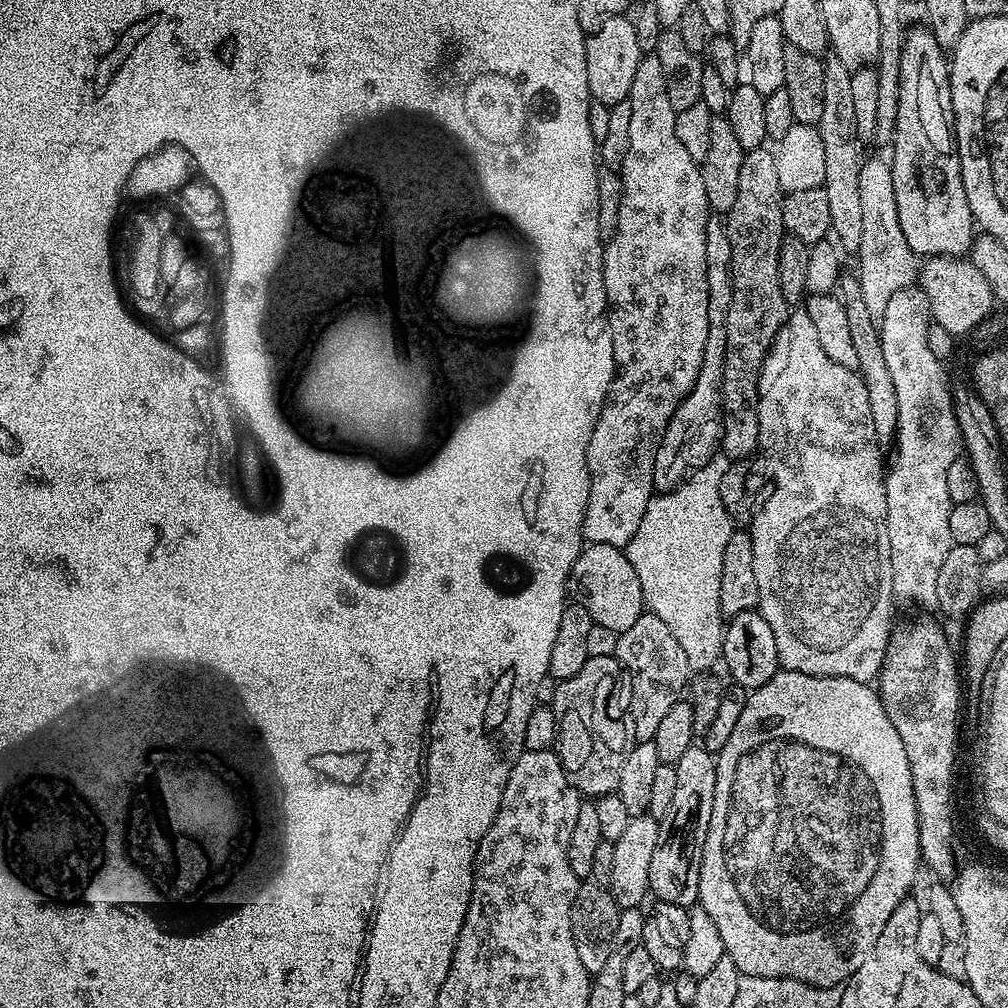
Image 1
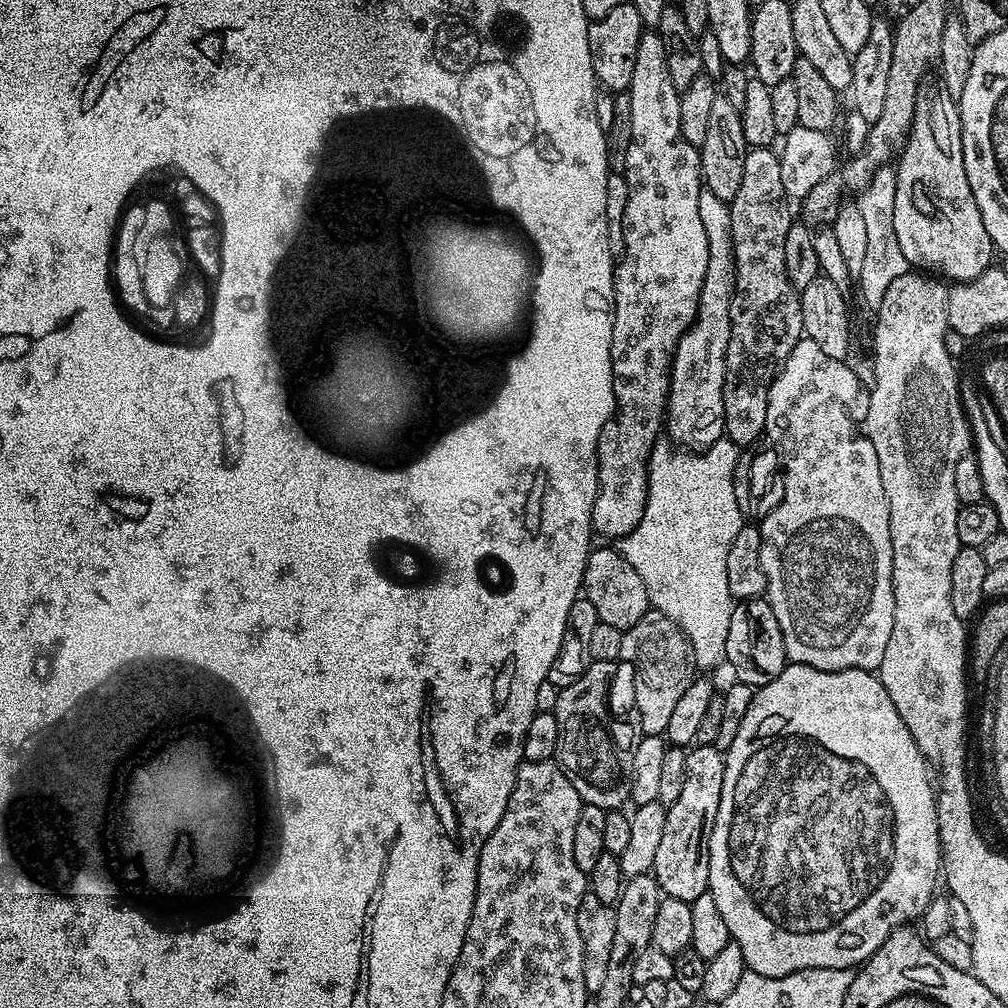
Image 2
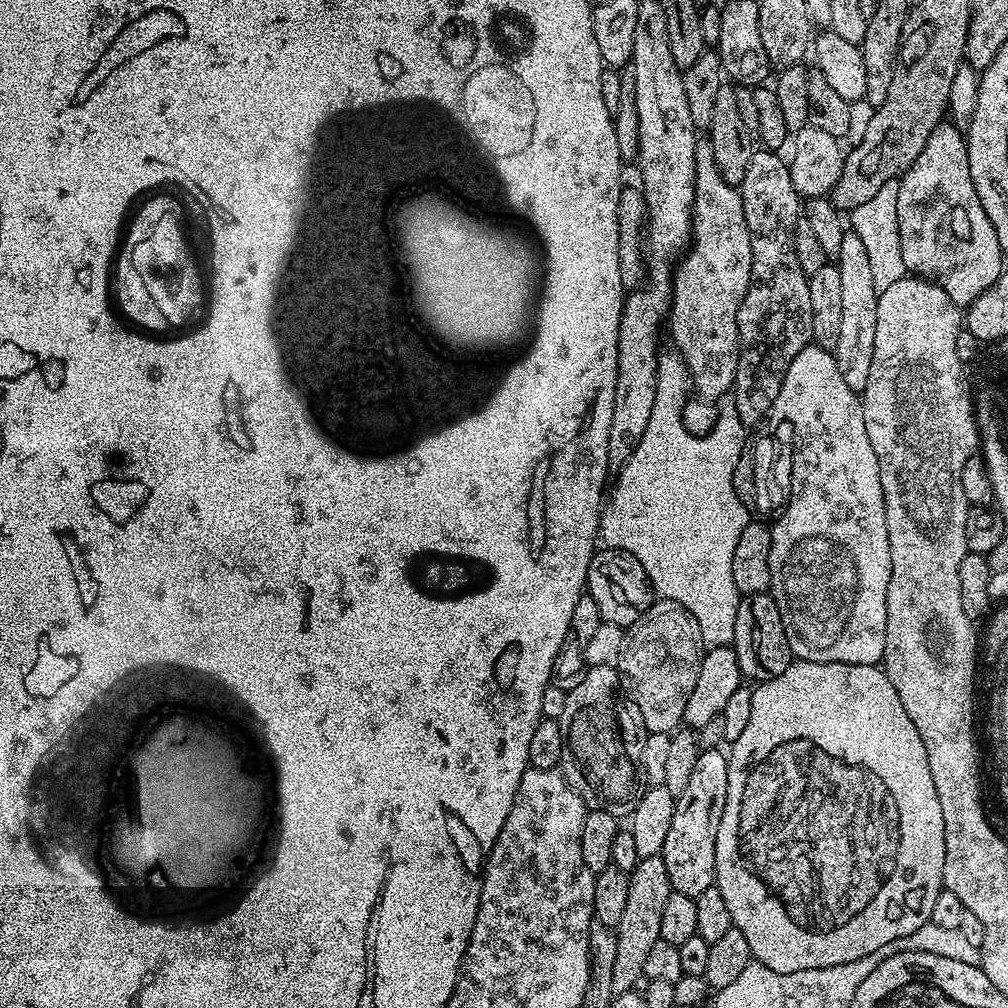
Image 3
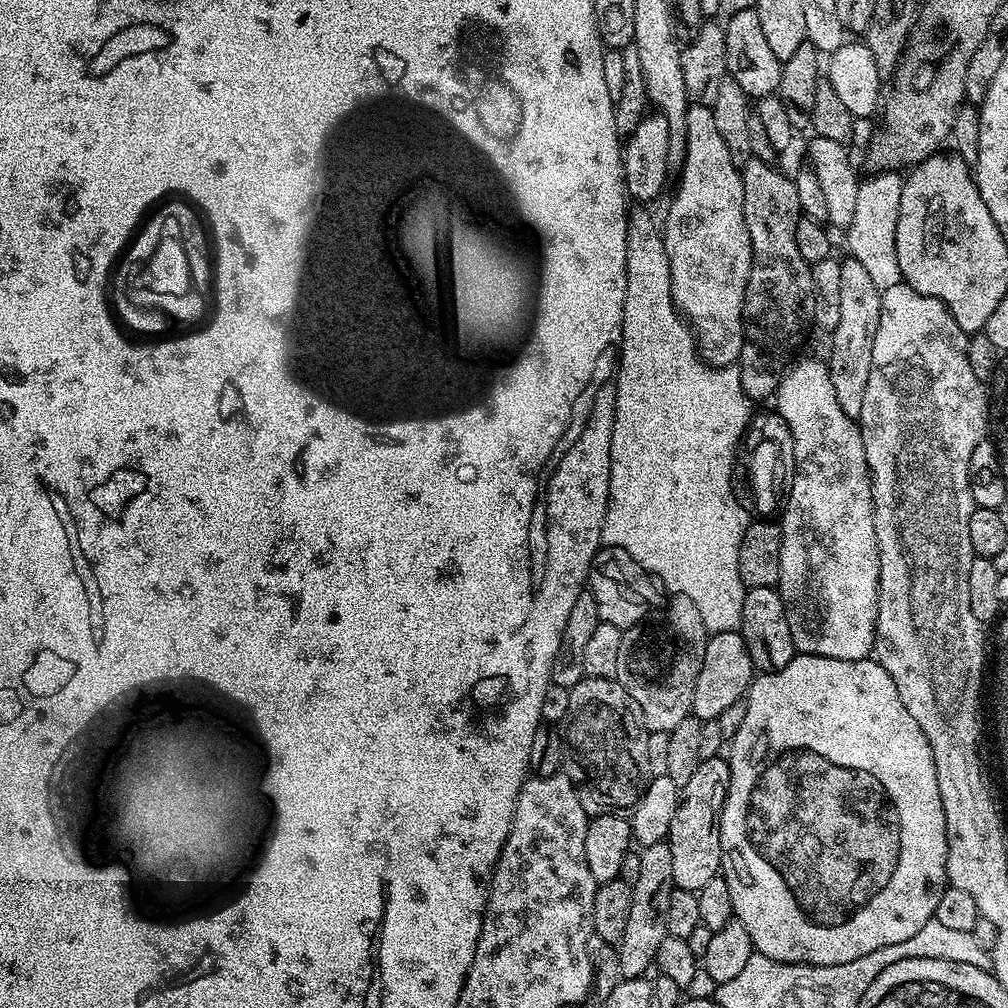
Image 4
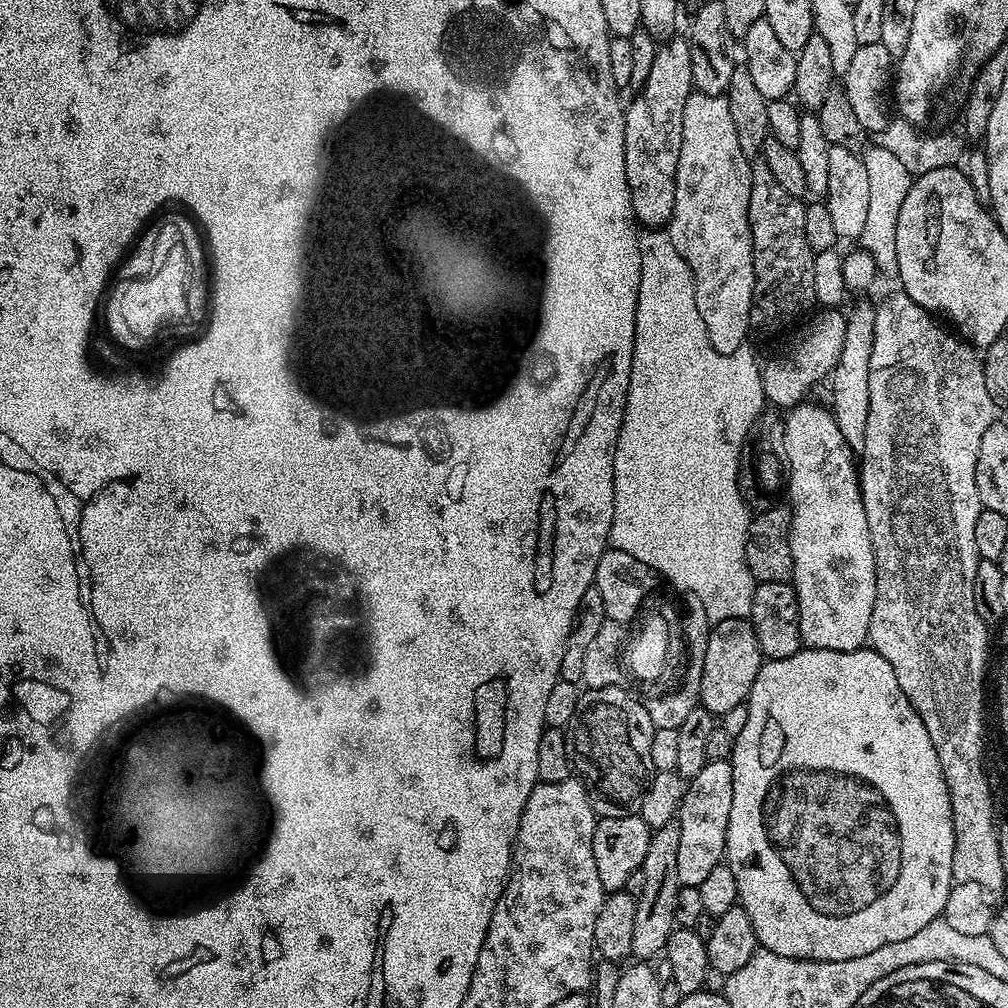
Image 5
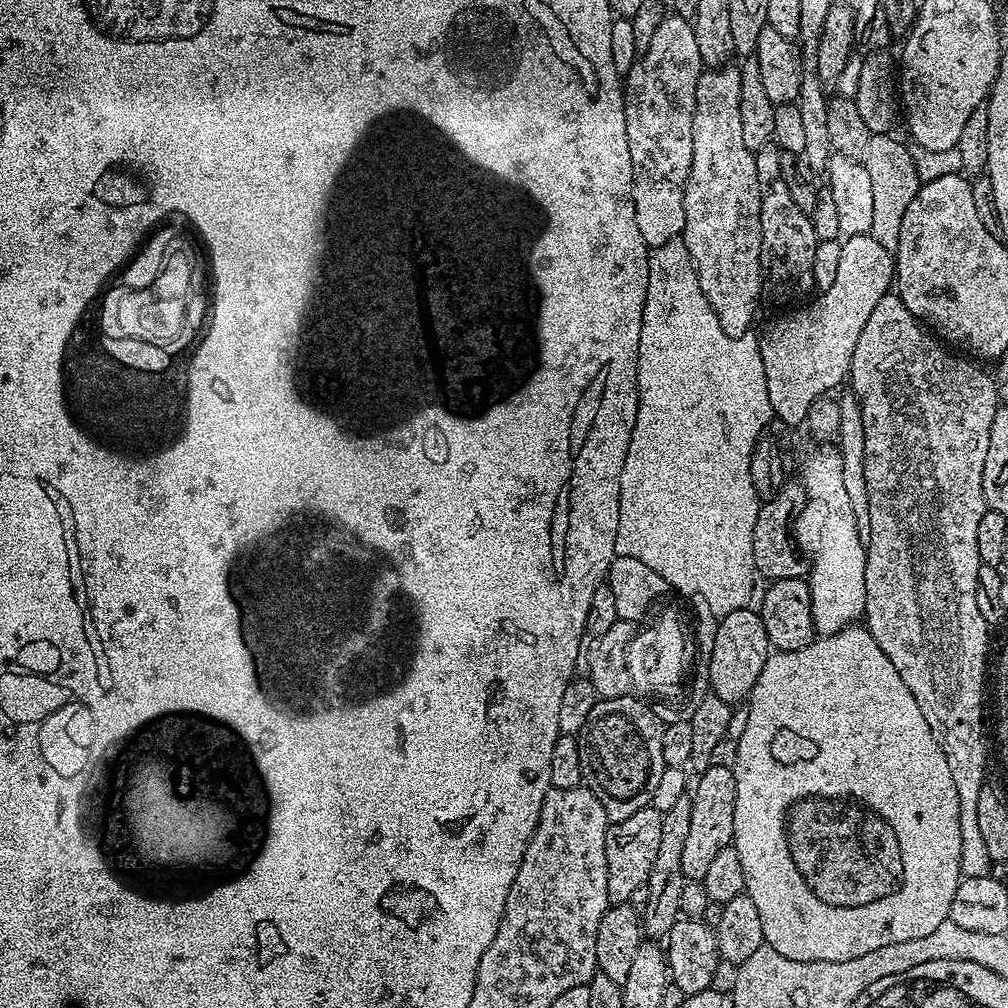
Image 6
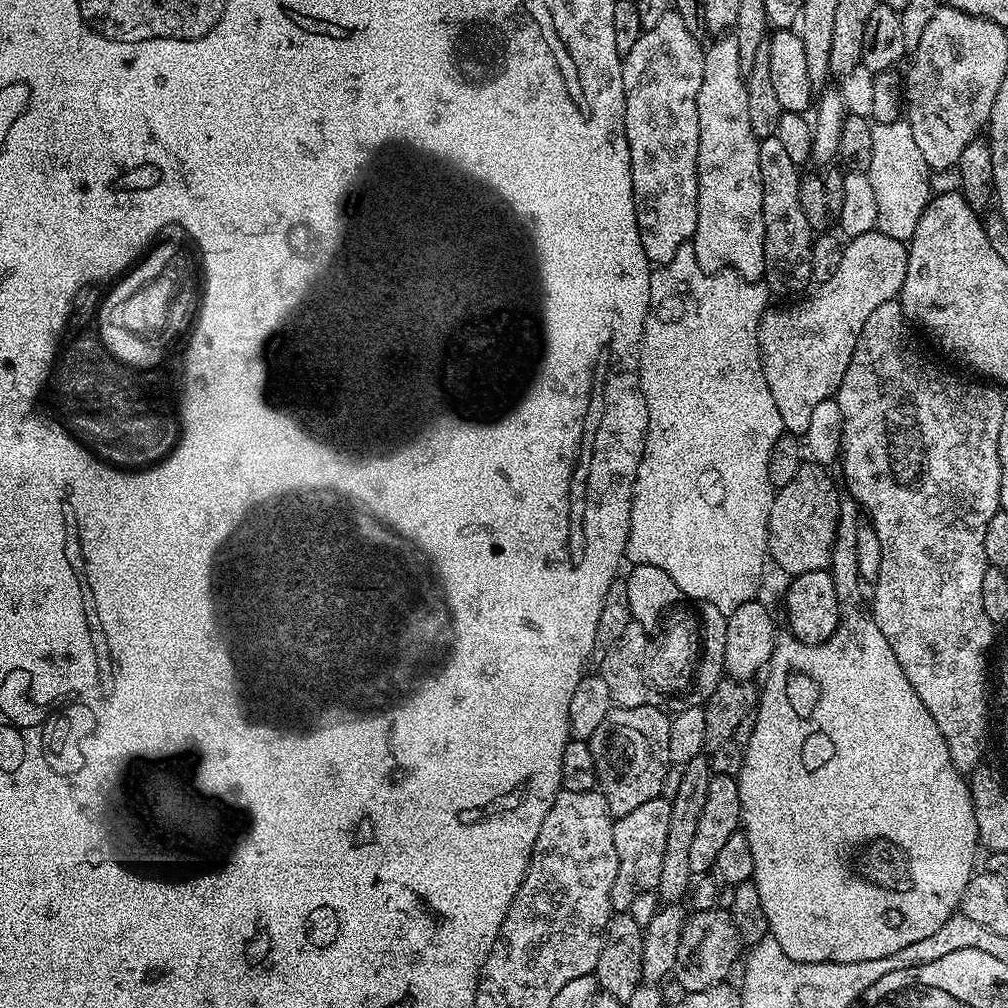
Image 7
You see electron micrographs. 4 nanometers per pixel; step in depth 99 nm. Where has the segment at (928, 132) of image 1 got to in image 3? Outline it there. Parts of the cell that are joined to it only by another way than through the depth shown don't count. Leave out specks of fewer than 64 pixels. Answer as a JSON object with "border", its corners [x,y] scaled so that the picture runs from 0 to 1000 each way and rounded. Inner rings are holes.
{"border":[[[934,121],[923,133],[923,137],[919,137],[919,145],[915,145],[915,153],[911,153],[907,165],[897,171],[892,181],[891,228],[898,267],[904,273],[914,278],[923,278],[938,288],[946,301],[953,304],[964,302],[970,292],[982,288],[992,271],[997,269],[998,252],[993,248],[990,232],[986,232],[986,224],[982,216],[978,216],[978,208],[974,208],[974,200],[966,188],[957,132],[943,121]]]}

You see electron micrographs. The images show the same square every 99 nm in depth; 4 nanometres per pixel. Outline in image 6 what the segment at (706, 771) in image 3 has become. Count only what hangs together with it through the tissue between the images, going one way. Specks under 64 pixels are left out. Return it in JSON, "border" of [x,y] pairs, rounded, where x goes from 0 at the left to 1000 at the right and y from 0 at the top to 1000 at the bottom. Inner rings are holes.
{"border":[[[706,760],[693,767],[692,773],[694,775],[691,778],[689,775],[685,786],[688,805],[685,808],[681,839],[677,842],[677,867],[683,875],[696,875],[700,871],[700,862],[711,849],[712,843],[723,840],[728,827],[730,777],[726,764],[720,760]]]}

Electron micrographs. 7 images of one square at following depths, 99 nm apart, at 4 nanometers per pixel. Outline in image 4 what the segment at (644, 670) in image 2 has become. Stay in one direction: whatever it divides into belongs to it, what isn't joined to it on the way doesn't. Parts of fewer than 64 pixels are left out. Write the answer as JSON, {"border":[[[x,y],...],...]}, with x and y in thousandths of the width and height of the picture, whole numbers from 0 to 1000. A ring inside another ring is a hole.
{"border":[[[668,590],[666,594],[667,596],[662,596],[661,599],[664,607],[662,612],[663,617],[667,619],[667,631],[673,629],[671,643],[675,643],[675,659],[671,659],[671,663],[667,663],[667,667],[663,667],[663,675],[647,675],[647,679],[631,679],[631,627],[628,623],[618,624],[617,641],[613,645],[613,665],[610,674],[614,675],[615,680],[623,686],[625,692],[629,692],[629,696],[633,696],[633,700],[637,704],[639,721],[644,726],[665,727],[669,724],[669,720],[673,720],[673,716],[677,716],[677,712],[685,709],[688,692],[688,677],[692,677],[692,665],[696,665],[696,653],[700,653],[700,637],[704,630],[696,617],[696,609],[692,609],[692,601],[688,601],[688,597],[685,597],[685,593]]]}

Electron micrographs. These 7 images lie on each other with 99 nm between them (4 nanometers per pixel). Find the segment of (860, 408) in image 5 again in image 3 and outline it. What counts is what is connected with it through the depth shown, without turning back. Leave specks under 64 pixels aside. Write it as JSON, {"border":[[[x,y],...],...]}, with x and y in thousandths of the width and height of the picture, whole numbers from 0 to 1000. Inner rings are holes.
{"border":[[[844,228],[838,229],[835,236],[835,248],[827,256],[835,295],[835,323],[831,326],[831,339],[827,352],[831,367],[843,387],[856,390],[863,375],[863,359],[867,359],[867,326],[871,324],[871,296],[873,291],[867,288],[867,275],[863,259],[855,244],[855,236]]]}

